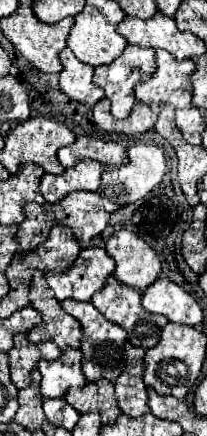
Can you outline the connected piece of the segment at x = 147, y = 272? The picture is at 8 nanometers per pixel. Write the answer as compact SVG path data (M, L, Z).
M131 230L115 232L105 250L117 264L115 278L135 290L143 292L161 272L161 260L155 250Z

